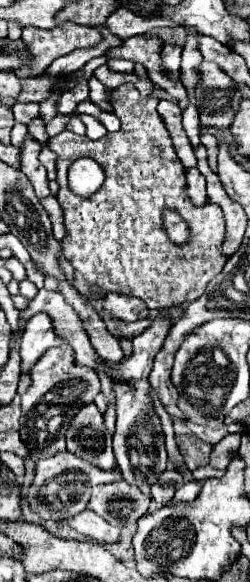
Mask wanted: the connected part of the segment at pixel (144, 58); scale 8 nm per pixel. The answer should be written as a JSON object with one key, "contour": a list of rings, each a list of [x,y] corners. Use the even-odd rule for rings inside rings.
{"contour":[[[135,35],[129,37],[125,41],[123,47],[111,49],[107,53],[107,57],[117,57],[117,59],[131,59],[135,63],[141,63],[149,75],[149,79],[165,89],[175,101],[177,105],[183,109],[187,109],[189,105],[189,97],[187,91],[183,87],[183,83],[179,79],[171,79],[167,77],[167,69],[161,61],[161,49],[163,49],[163,41],[159,37],[143,37],[143,35]]]}

